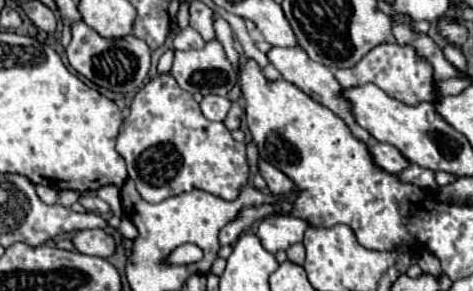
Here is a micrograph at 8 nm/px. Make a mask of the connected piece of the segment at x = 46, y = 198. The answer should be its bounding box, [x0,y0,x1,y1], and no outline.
[36,184,58,204]

